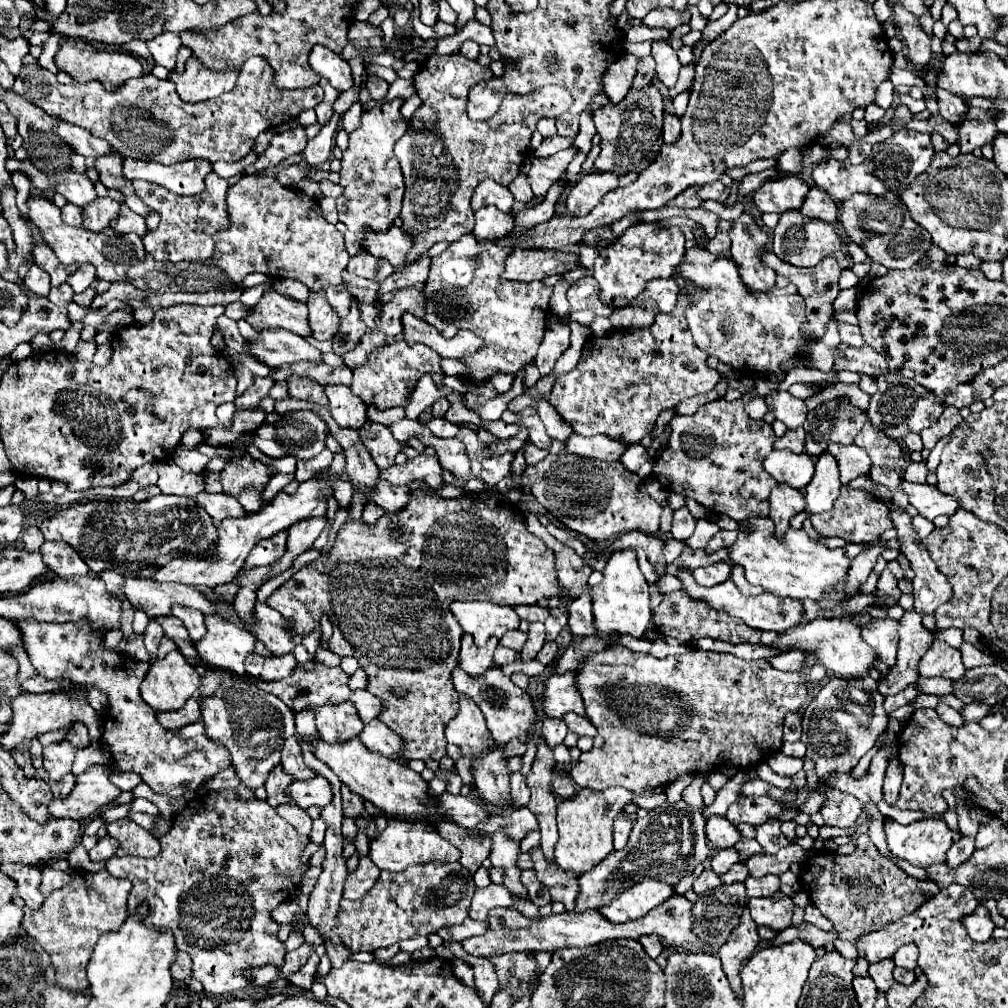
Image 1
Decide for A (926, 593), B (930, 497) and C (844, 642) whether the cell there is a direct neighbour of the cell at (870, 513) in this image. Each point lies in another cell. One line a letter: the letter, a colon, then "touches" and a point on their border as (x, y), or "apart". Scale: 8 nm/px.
A: touches (887, 513)
B: apart
C: apart

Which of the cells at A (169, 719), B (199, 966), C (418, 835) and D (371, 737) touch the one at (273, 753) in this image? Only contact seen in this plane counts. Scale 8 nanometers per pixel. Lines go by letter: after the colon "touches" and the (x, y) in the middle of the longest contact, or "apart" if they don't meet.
A: touches (200, 710)
B: touches (247, 786)
C: apart
D: apart

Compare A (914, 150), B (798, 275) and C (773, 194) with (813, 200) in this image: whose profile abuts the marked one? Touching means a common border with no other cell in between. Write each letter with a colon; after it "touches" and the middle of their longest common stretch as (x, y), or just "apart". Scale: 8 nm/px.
A: touches (826, 192)
B: apart
C: touches (805, 196)

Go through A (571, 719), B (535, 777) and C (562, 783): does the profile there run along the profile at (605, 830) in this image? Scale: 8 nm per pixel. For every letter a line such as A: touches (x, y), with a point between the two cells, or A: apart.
A: apart
B: touches (557, 830)
C: touches (571, 796)

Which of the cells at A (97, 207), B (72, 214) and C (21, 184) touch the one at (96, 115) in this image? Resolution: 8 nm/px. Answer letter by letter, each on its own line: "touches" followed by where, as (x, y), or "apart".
A: apart
B: apart
C: apart

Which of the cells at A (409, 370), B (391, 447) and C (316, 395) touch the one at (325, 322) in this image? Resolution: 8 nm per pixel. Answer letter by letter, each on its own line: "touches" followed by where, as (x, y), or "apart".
A: apart
B: apart
C: apart

